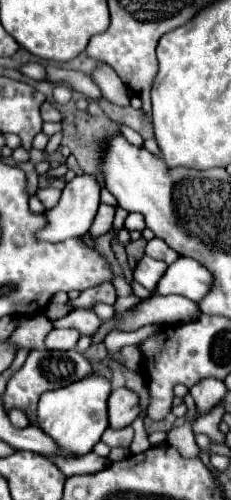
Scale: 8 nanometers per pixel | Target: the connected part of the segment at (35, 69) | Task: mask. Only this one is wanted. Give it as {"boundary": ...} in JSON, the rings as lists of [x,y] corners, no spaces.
{"boundary":[[[29,62],[29,64],[25,64],[25,66],[21,66],[19,68],[25,76],[29,76],[29,78],[33,78],[33,80],[47,80],[47,76],[45,76],[45,68],[41,66],[41,64],[35,64],[35,62]]]}

